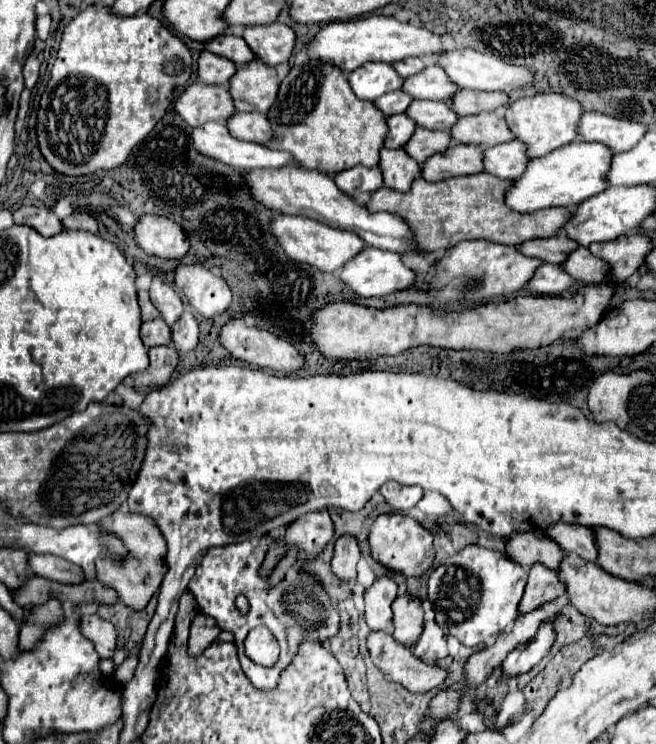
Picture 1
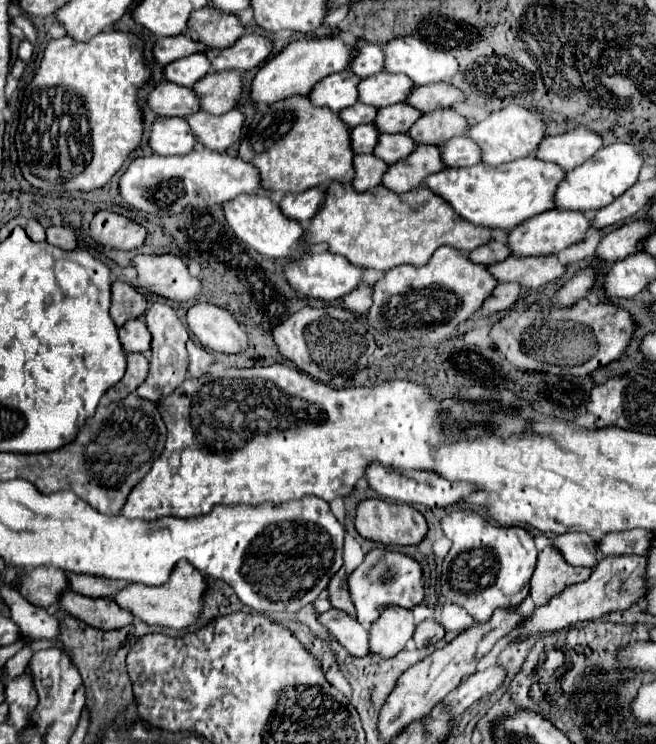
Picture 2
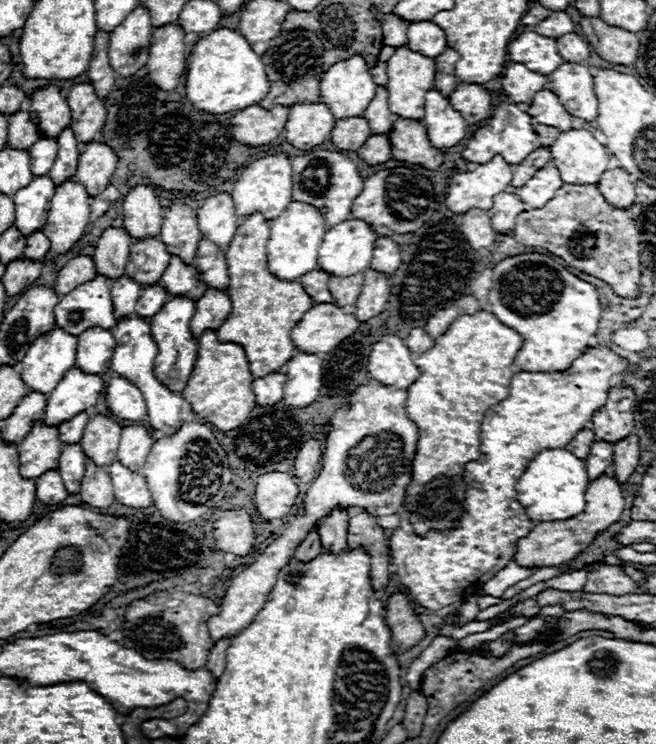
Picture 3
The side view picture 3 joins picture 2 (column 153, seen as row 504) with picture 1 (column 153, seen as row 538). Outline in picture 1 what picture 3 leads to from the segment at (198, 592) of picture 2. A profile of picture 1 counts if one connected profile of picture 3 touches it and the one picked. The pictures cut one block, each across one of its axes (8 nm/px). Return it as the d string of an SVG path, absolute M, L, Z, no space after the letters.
M118 510L118 512L114 512L114 516L100 522L100 530L104 534L118 536L128 552L122 562L114 562L114 564L112 564L112 556L100 556L98 564L96 564L98 580L102 584L114 588L126 606L130 606L134 610L142 610L148 604L148 600L152 598L152 594L160 588L162 576L168 572L166 540L162 536L160 528L154 524L154 520L150 520L150 516L138 516L132 512L124 514Z

